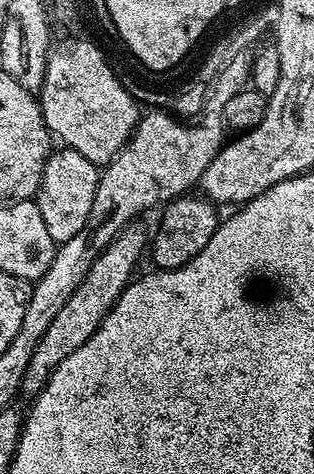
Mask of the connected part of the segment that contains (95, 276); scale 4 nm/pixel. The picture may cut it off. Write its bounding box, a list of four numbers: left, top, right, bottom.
[20,225,147,397]

